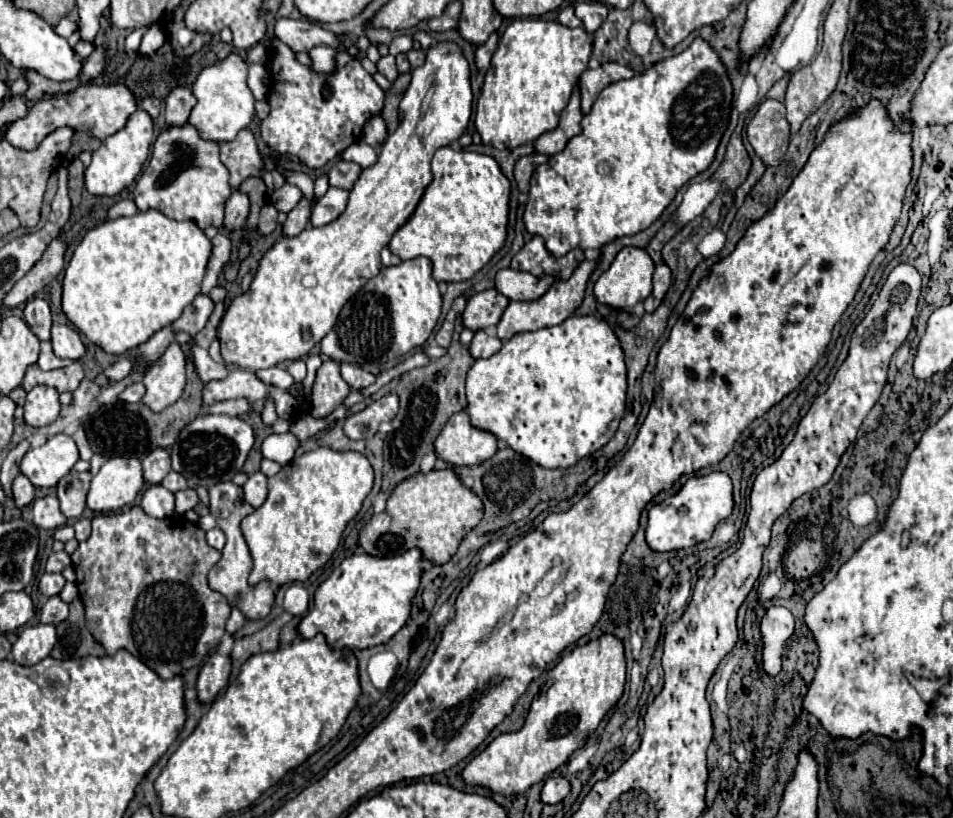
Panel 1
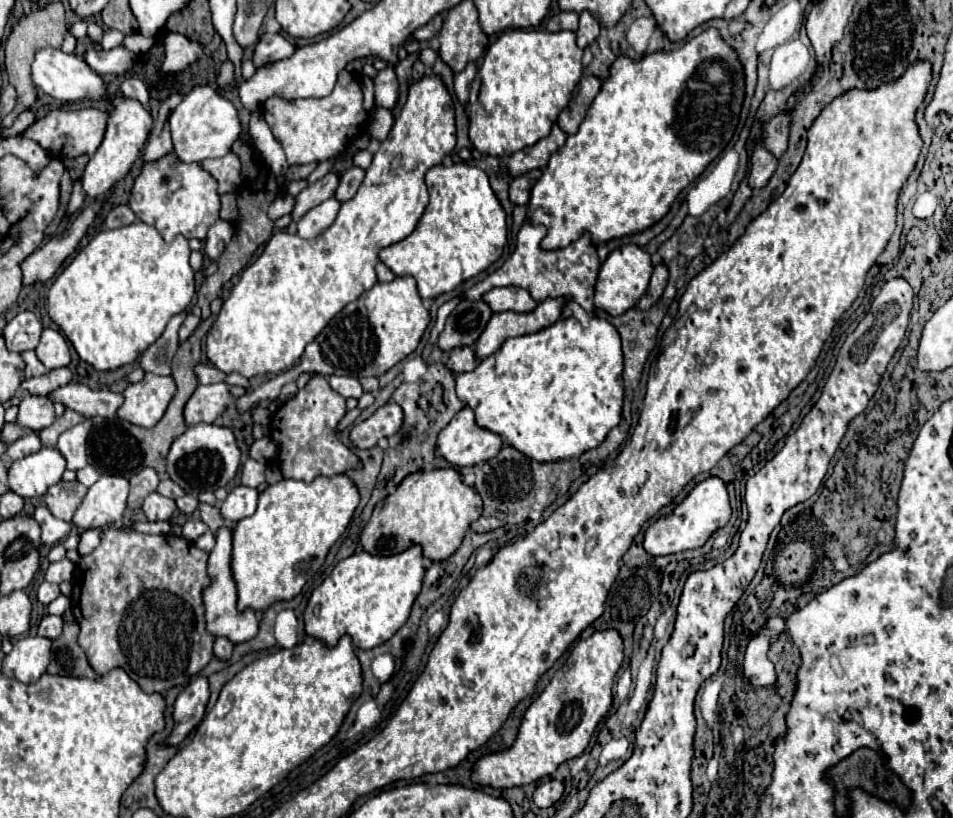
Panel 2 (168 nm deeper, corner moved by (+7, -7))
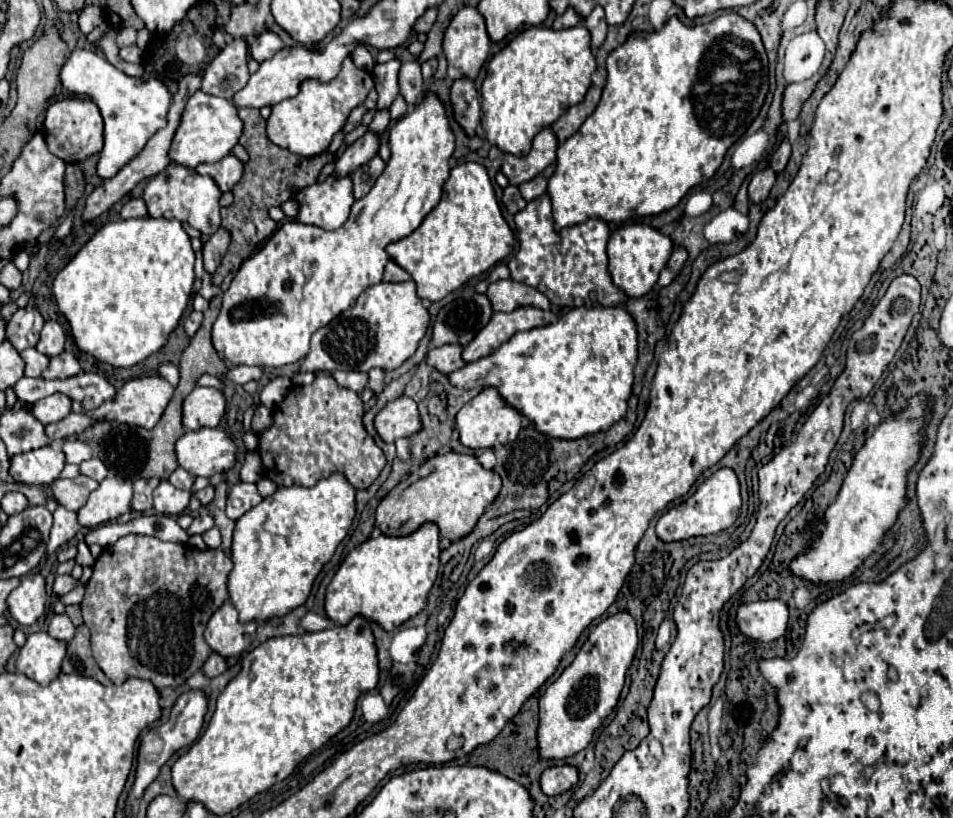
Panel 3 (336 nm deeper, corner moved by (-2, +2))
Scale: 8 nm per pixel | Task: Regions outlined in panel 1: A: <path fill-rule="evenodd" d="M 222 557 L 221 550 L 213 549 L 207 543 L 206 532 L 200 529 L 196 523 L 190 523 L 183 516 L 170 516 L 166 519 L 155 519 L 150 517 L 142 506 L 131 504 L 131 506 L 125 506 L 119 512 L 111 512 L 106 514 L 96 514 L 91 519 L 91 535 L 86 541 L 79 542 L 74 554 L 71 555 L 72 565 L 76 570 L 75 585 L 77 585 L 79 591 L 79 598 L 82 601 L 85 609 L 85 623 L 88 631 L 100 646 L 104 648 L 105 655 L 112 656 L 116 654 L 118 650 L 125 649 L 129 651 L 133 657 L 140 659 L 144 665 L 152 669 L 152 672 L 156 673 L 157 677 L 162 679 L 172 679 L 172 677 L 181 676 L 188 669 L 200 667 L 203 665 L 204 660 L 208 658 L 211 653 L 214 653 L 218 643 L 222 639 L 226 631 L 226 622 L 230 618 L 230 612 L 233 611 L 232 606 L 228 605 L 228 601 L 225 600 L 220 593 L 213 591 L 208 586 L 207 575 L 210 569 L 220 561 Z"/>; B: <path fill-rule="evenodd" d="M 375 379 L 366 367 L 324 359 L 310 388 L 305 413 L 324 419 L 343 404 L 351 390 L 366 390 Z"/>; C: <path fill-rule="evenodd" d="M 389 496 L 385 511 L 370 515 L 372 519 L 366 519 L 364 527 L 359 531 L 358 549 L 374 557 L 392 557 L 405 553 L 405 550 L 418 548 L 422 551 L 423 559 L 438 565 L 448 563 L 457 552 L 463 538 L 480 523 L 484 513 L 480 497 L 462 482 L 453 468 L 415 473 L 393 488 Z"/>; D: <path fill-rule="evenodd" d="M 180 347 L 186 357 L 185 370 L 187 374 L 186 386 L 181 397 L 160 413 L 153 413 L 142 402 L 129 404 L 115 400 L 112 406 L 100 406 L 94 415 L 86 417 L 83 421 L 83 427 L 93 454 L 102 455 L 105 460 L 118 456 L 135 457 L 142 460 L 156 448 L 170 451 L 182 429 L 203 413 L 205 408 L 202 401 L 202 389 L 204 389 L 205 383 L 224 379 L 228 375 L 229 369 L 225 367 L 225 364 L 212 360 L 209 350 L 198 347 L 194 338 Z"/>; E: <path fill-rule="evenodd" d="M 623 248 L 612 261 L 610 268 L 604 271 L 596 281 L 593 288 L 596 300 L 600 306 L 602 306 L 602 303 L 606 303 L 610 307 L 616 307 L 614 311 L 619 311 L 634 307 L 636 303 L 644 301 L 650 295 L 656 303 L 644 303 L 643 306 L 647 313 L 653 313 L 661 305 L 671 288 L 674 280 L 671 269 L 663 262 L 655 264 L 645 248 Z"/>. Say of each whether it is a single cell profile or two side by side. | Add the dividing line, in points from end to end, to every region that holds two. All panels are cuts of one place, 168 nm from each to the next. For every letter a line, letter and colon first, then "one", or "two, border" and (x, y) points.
A: one
B: two, border (340, 364), (340, 376), (351, 389)
C: one
D: two, border (195, 344), (190, 349), (190, 355), (197, 375), (204, 383)
E: two, border (655, 264), (652, 273), (650, 295)

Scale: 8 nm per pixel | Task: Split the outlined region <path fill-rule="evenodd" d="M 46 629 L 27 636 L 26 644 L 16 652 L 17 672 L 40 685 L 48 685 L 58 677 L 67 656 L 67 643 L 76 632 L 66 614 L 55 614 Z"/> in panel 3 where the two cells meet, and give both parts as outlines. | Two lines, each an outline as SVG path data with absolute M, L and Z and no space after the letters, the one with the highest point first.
M55 614L49 621L49 626L46 628L48 635L63 641L67 644L74 637L76 632L75 625L72 624L71 619L66 614Z
M46 629L27 636L26 644L16 652L17 672L40 685L48 685L58 677L67 656L67 644L50 637Z

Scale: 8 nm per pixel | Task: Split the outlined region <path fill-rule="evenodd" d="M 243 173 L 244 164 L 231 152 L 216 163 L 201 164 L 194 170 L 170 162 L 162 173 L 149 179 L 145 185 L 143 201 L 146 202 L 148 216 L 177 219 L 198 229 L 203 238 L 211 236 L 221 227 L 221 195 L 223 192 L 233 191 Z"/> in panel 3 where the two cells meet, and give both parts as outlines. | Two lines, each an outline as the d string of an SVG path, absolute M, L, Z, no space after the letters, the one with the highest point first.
M230 152L220 161L198 165L193 171L211 177L220 188L220 192L227 192L233 191L235 185L242 178L244 164Z
M170 162L162 173L149 179L143 190L143 201L146 202L149 217L177 219L198 229L202 237L211 236L221 227L221 206L219 199L223 192L211 177L200 175Z

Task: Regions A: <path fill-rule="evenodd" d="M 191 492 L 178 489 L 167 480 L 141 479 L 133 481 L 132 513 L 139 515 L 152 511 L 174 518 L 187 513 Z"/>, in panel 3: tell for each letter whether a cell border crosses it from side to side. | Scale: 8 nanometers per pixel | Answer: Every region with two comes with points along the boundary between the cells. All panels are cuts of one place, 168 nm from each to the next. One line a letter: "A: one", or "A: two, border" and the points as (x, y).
A: two, border (160, 480), (152, 492), (153, 510)

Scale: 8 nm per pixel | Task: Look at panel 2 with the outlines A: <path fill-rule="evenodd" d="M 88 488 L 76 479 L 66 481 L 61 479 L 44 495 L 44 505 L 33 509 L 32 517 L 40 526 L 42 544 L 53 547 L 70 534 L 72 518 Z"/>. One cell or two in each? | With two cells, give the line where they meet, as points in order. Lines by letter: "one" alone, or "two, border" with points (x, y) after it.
A: two, border (45, 504), (54, 515), (71, 523)

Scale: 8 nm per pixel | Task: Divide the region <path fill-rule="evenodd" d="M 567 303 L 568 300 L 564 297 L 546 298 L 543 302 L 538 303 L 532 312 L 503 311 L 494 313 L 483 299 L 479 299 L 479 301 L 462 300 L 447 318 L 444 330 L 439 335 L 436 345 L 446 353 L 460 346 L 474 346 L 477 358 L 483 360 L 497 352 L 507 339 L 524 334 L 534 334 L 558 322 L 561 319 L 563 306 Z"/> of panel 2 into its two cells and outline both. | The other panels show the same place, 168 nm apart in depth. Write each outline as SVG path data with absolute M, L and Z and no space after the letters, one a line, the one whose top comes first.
M564 297L546 298L528 313L503 311L493 313L479 340L474 344L477 358L483 360L497 352L509 338L534 334L558 322L563 306L568 303Z
M483 299L462 300L447 318L436 345L446 353L460 346L474 346L493 313Z

